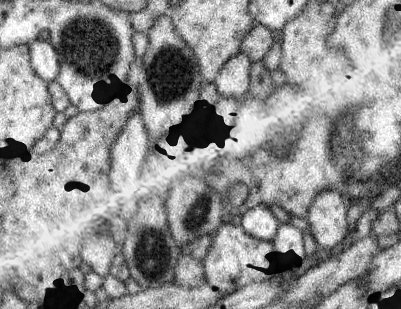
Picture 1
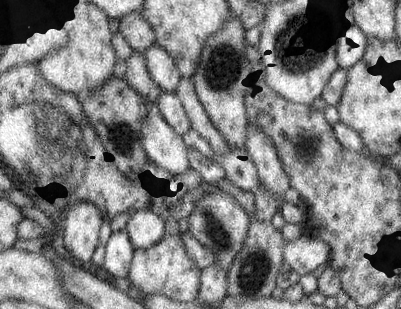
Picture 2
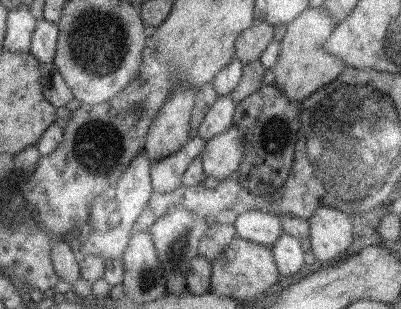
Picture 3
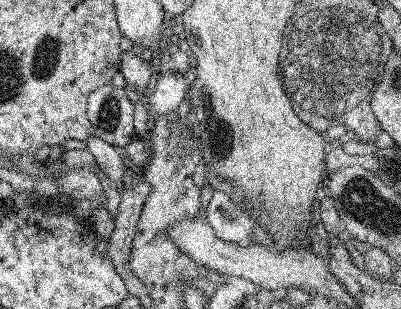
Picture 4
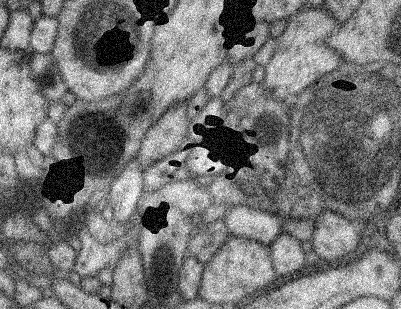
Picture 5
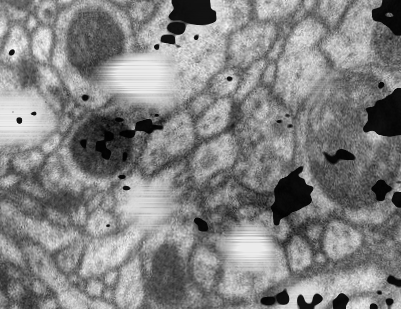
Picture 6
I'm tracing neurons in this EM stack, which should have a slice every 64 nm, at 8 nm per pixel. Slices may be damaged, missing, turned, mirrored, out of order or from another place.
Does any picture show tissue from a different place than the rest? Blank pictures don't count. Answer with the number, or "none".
4

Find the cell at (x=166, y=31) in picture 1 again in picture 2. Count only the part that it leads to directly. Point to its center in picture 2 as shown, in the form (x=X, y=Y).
(x=221, y=80)

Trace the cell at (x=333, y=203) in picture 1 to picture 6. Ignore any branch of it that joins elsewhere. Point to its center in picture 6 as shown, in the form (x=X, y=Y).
(x=340, y=239)

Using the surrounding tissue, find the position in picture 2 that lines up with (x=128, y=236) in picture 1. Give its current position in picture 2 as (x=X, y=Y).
(x=281, y=245)

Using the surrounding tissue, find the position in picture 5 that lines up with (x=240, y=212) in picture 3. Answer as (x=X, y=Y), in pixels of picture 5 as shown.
(x=235, y=207)

